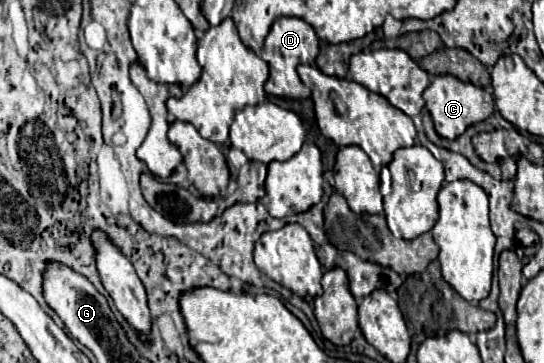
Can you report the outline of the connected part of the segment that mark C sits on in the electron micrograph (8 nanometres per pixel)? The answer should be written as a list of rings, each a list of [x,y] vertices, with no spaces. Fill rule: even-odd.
[[[436,76],[432,84],[424,90],[424,100],[434,120],[436,132],[448,140],[458,138],[460,134],[464,134],[468,126],[486,120],[494,112],[494,98],[490,92],[470,82],[462,82],[454,76]]]

